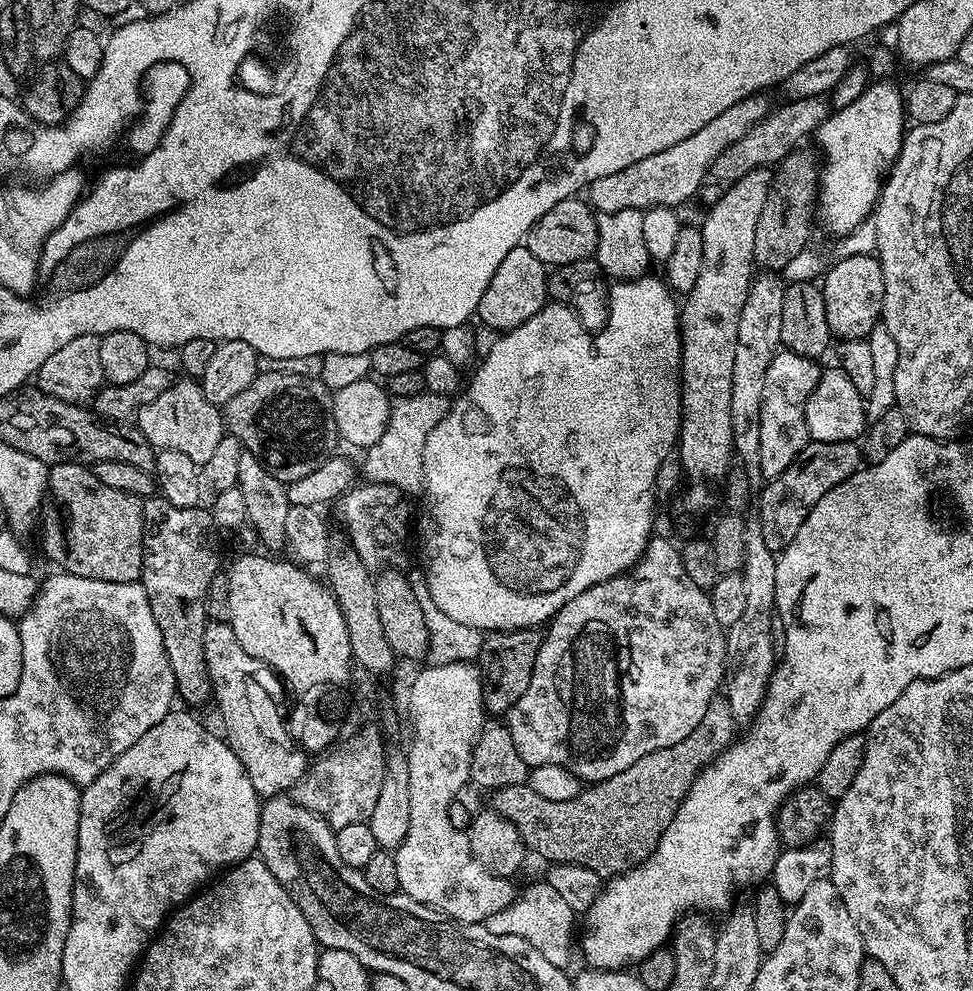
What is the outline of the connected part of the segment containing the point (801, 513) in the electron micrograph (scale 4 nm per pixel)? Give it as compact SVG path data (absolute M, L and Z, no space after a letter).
M812 440L782 470L782 474L771 477L763 485L764 493L759 493L758 504L760 500L760 513L758 519L762 526L762 538L766 538L766 546L774 553L783 552L790 542L794 542L794 534L802 530L802 522L818 506L818 502L834 486L838 486L846 478L850 478L855 472L859 472L862 467L862 448L855 440L846 442L818 442Z

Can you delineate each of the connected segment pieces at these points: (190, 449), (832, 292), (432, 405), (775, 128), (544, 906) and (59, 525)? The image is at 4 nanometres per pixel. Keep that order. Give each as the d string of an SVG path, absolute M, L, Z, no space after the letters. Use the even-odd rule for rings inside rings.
M192 378L177 379L164 393L158 394L154 402L145 404L143 410L136 415L134 424L149 440L153 449L178 450L196 465L205 464L210 459L218 442L222 442L226 434L221 409L208 401L199 383Z
M875 255L851 256L836 260L822 277L826 322L833 337L841 341L862 340L868 337L881 323L885 290L882 266Z
M427 390L414 394L410 398L395 398L392 400L392 409L388 419L388 429L363 453L364 468L362 464L362 476L365 481L374 484L394 486L399 492L405 494L419 493L424 487L424 451L426 450L426 438L438 422L446 415L450 407L449 397L439 396Z
M823 96L798 98L784 102L781 108L773 107L768 115L755 124L742 138L738 138L732 146L726 146L722 154L712 164L711 175L721 182L731 182L750 174L750 170L759 168L771 169L789 156L793 150L801 147L804 140L813 135L820 123L828 116L830 104Z
M547 882L532 884L528 889L521 891L510 906L498 910L493 916L488 917L486 927L490 934L510 934L514 938L522 938L546 958L553 966L567 969L568 959L574 956L574 936L572 940L572 920L574 914L570 906L554 891L554 886Z
M53 464L48 469L47 500L39 517L38 533L44 540L52 539L52 560L57 569L74 574L78 578L94 578L102 582L122 582L123 584L134 584L139 581L142 570L142 534L144 533L144 500L134 494L126 494L126 490L113 490L103 482L94 478L91 467L83 464Z

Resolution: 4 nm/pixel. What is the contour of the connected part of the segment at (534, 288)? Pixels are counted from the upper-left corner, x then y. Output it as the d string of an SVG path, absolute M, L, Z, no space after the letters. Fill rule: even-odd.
M526 246L510 250L506 258L494 270L494 278L490 278L490 286L486 286L486 294L482 294L482 302L478 302L476 316L488 328L497 328L497 333L503 334L511 328L522 326L534 314L538 314L549 303L548 295L549 269L530 254Z

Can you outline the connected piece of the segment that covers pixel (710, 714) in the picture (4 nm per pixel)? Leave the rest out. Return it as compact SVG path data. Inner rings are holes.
M718 694L706 706L706 715L682 738L682 742L674 742L674 746L666 746L662 750L654 750L654 754L646 754L634 762L622 774L614 774L609 780L597 780L591 786L585 787L577 796L567 802L549 802L530 790L527 782L495 789L491 807L502 818L506 818L518 830L525 849L529 853L537 852L542 859L552 864L577 864L594 870L601 878L611 878L621 872L629 872L652 853L658 846L666 826L674 818L678 806L686 798L690 786L696 780L697 774L706 765L711 764L717 756L721 756L728 745L738 736L738 725L730 710L727 695Z

